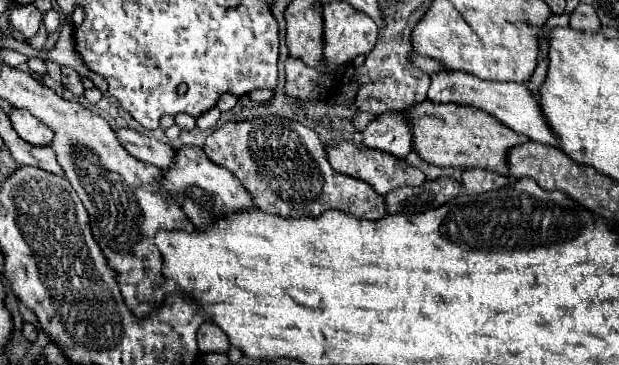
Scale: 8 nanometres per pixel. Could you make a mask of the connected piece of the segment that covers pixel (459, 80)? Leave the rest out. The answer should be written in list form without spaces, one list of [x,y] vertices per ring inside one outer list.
[[[441,70],[431,74],[431,86],[429,86],[429,100],[431,102],[458,103],[474,106],[495,116],[499,122],[509,126],[511,130],[527,136],[529,140],[541,142],[541,144],[551,144],[559,146],[555,140],[553,132],[545,124],[545,118],[539,110],[537,100],[529,92],[525,84],[515,84],[515,82],[485,82],[479,80],[477,76],[469,76],[467,72],[457,72],[457,70]]]

